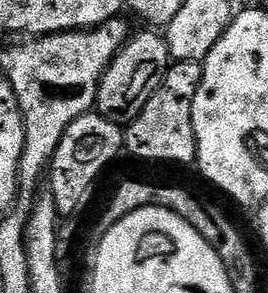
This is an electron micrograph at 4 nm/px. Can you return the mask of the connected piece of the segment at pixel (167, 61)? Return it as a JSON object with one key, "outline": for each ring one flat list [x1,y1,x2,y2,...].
{"outline":[[147,30,139,31,136,35,134,32,128,38,105,69,97,89,95,107,98,114,120,125,129,125,141,113,141,109,145,109,149,97,153,97,155,90,163,84,167,68,173,62,166,38,158,30]]}

